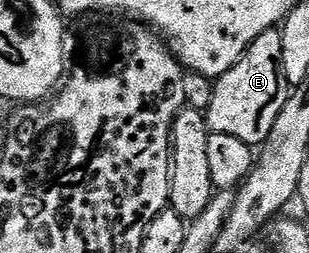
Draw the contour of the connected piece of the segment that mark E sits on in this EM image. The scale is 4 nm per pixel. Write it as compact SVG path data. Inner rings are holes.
M278 27L264 31L264 35L247 47L246 54L230 68L230 72L213 82L214 94L210 97L210 106L204 109L206 126L211 133L232 135L252 147L266 144L292 92L284 75L283 59L282 30Z

